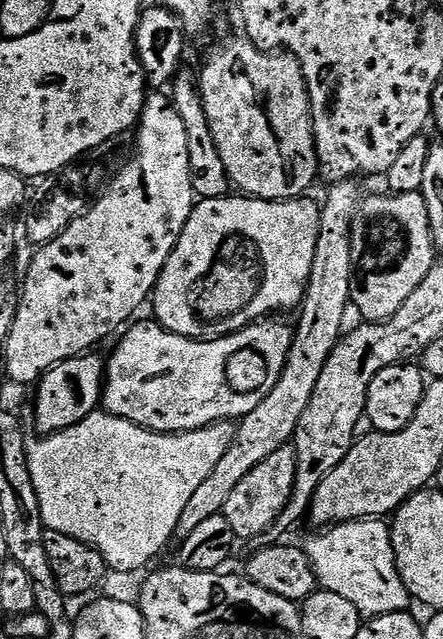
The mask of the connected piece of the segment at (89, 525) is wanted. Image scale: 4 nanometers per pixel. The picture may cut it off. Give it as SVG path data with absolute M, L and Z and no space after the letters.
M96 412L85 420L81 420L81 424L63 430L60 434L40 437L38 439L40 442L32 441L28 445L27 459L29 460L29 472L33 476L33 488L37 488L37 500L41 504L43 524L48 530L65 532L65 536L73 536L73 540L81 540L97 548L97 552L105 556L107 565L112 571L120 570L121 573L127 574L130 570L139 570L142 566L149 565L166 548L167 541L175 538L175 529L181 520L181 512L185 512L185 504L189 504L189 499L193 497L193 492L197 492L199 485L205 481L205 476L209 476L213 468L217 468L221 456L225 456L234 435L235 426L231 422L214 422L211 426L200 430L190 430L184 434L158 434L152 430L144 430L143 427L124 418L115 418L106 412Z

